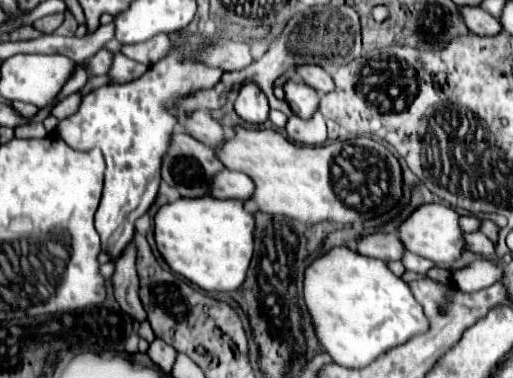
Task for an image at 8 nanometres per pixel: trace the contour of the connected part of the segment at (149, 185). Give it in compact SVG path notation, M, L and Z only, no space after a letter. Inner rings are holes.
M178 51L152 65L146 75L118 85L106 85L90 91L76 115L60 121L56 133L74 149L88 151L100 147L106 159L104 193L96 211L96 231L102 239L102 251L116 261L134 237L134 221L144 215L156 199L162 157L176 129L170 115L174 95L188 95L198 89L210 89L218 83L222 71L206 67L196 59L182 59Z

